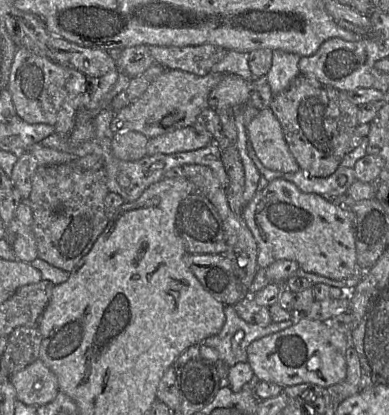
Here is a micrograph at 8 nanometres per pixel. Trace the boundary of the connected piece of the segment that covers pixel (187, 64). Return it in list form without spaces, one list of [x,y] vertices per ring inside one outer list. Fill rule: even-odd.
[[[213,44],[195,46],[148,46],[155,63],[168,70],[204,76],[229,50]]]

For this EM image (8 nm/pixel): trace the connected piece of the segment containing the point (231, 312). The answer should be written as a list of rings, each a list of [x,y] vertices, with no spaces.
[[[225,306],[225,323],[221,331],[203,341],[207,346],[217,350],[219,359],[229,368],[237,363],[247,362],[247,347],[262,337],[282,331],[296,324],[303,316],[291,311],[291,318],[283,322],[272,322],[260,327],[243,320],[235,311],[234,306]]]

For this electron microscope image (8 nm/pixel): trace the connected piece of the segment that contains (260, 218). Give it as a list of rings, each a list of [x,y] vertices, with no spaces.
[[[278,178],[257,191],[246,204],[242,216],[258,247],[258,269],[279,260],[298,263],[301,270],[333,280],[343,280],[359,272],[355,242],[355,216],[348,208],[317,194],[301,192],[297,186]]]

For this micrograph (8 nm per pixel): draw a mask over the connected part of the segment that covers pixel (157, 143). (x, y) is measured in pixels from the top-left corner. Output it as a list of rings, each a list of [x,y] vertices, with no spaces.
[[[187,126],[149,139],[146,155],[193,151],[207,146],[212,141],[213,137],[208,132]]]

